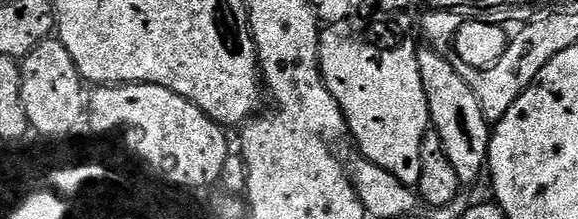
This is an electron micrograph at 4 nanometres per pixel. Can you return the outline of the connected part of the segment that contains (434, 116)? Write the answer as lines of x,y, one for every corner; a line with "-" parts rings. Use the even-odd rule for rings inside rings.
423,44
417,50
417,64
421,68
421,84
425,84
425,96
429,100
429,116
434,133
439,135
445,156
449,156
449,164
453,164
453,172
457,172
460,183
472,184
487,170
492,127
473,89
469,88
461,72
457,72
457,68
445,60
445,56

